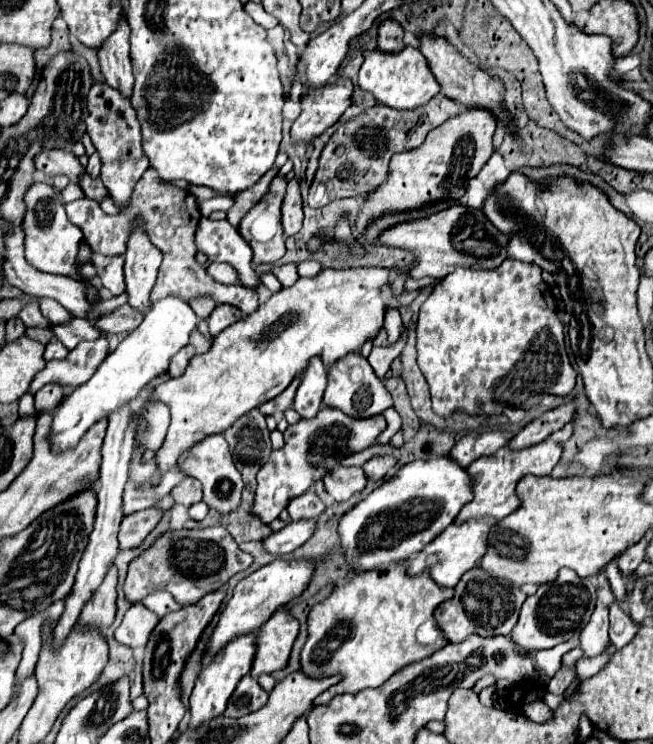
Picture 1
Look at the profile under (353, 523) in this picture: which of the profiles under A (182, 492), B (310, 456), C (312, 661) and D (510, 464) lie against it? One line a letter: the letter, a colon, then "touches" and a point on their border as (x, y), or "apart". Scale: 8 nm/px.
A: apart
B: apart
C: touches (362, 571)
D: touches (471, 493)

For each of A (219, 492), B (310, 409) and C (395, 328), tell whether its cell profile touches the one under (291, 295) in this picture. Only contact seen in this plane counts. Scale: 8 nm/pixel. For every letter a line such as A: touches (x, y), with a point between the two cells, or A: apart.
A: touches (193, 444)
B: touches (313, 357)
C: touches (384, 315)

